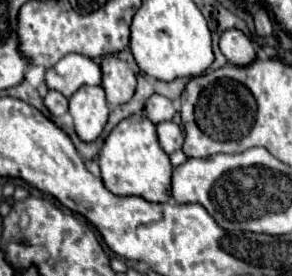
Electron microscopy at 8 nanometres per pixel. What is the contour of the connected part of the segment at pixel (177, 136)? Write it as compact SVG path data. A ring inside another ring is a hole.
M163 121L157 125L157 135L159 135L159 143L163 147L165 153L173 153L177 149L181 149L183 143L183 129L175 123L175 121Z

